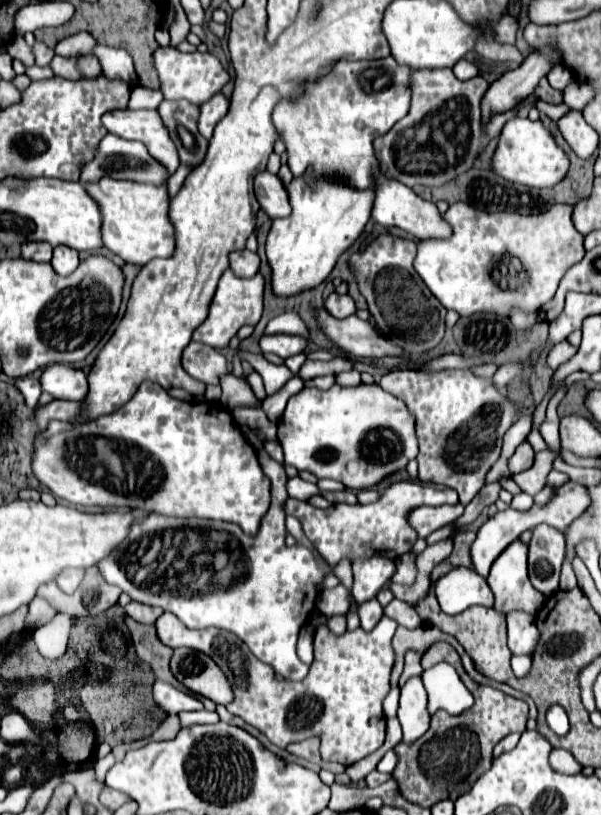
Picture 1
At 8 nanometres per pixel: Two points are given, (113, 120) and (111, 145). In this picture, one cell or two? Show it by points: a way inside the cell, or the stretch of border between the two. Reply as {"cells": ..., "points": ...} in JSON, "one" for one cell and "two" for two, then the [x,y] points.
{"cells":"two","points":[[108,133],[114,133],[123,139],[146,143],[149,153],[154,158],[157,158],[157,161],[164,164],[171,174]]}

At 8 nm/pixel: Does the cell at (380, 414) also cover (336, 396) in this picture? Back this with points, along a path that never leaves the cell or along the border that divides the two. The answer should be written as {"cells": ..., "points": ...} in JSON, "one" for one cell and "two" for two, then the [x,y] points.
{"cells":"one","points":[[358,410]]}

